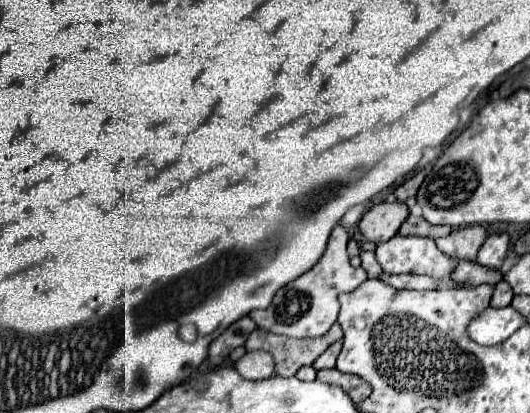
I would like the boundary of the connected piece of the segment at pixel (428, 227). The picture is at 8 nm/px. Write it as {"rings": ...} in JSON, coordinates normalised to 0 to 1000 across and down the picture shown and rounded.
{"rings":[[[772,523],[753,557],[753,567],[783,567],[783,571],[806,571],[806,576],[843,571],[847,562],[851,562],[851,547],[817,547],[794,523]]]}

